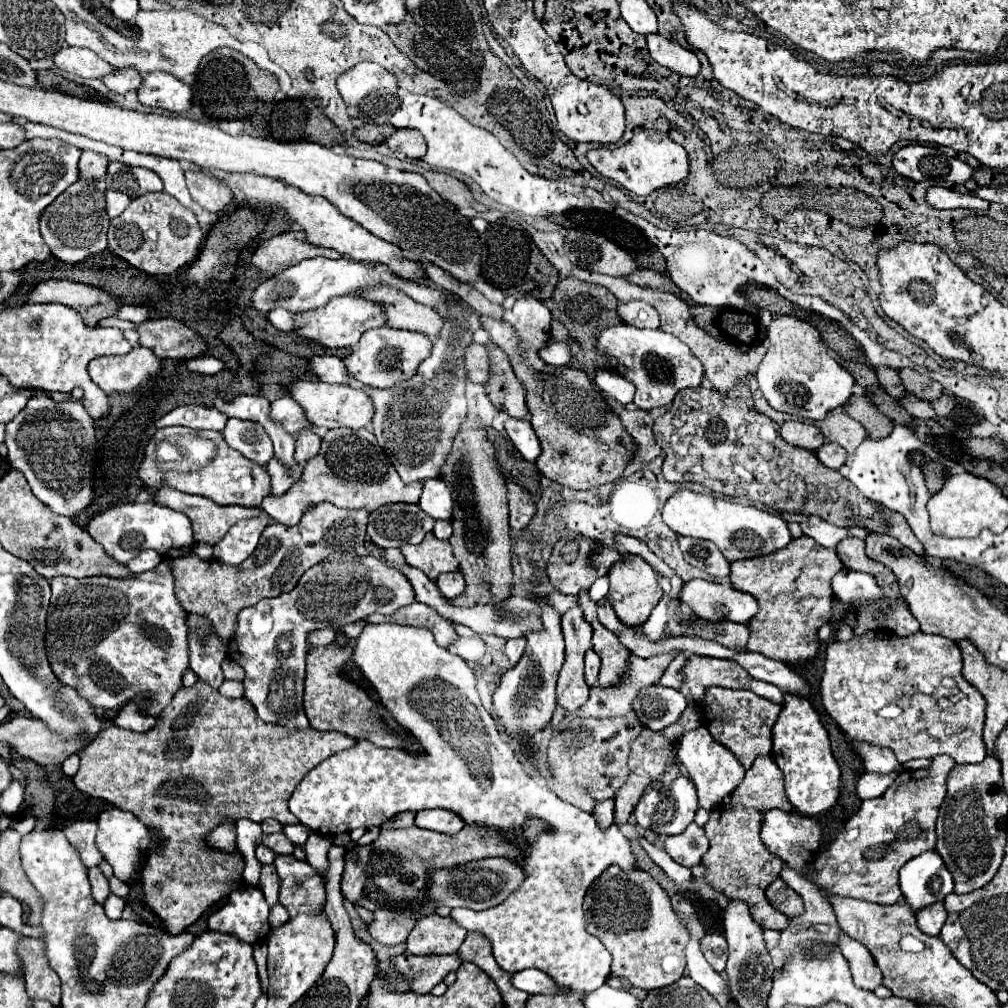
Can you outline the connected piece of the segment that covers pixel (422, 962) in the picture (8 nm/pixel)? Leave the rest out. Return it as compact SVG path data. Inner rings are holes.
M400 954L400 956L394 956L390 964L402 974L406 982L410 980L412 992L428 994L436 984L444 980L446 974L456 972L462 960L458 954L448 954L448 956Z

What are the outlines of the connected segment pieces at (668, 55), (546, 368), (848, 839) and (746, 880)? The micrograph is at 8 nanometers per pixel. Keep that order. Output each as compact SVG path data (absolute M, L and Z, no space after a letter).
M660 34L646 36L648 40L648 52L650 56L664 68L680 74L680 76L698 76L700 72L700 60L696 54L676 42L666 40Z
M486 316L480 320L484 330L492 336L492 342L508 354L518 380L528 390L526 402L530 410L530 422L542 444L542 454L536 462L538 470L546 478L574 490L588 490L616 482L628 462L612 448L612 444L636 448L636 442L624 430L618 414L614 414L606 404L600 388L588 378L586 372L570 366L544 364L538 352L520 348L520 340L516 340L510 322L498 322Z
M948 756L932 758L932 766L924 770L904 770L896 782L880 798L864 800L860 810L844 824L842 834L836 836L816 860L812 874L806 876L828 898L844 896L858 898L872 904L896 904L902 900L898 870L910 858L932 850L936 844L936 816L946 796L946 776L956 762Z
M758 756L756 762L752 764L750 770L746 770L744 780L734 788L732 792L732 800L728 804L718 804L712 812L710 812L710 820L706 822L704 830L706 836L710 840L710 850L702 856L702 866L706 868L706 880L710 882L714 892L726 894L730 900L742 900L748 904L752 918L762 926L762 928L772 928L772 930L784 930L788 926L788 916L784 916L780 910L772 908L766 900L766 888L772 884L772 880L778 878L780 870L784 868L784 860L780 860L780 856L772 856L768 852L768 848L764 846L764 842L760 840L760 828L762 828L762 818L768 810L784 810L790 812L792 804L784 794L784 776L780 772L780 768L776 766L776 762L772 760L772 756Z

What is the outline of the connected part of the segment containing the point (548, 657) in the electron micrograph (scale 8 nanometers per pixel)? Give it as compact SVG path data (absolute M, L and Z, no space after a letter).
M534 594L532 600L540 606L542 630L526 634L528 644L524 656L512 670L502 674L500 686L494 692L494 710L512 740L532 738L536 732L546 728L556 710L556 680L564 664L564 638L560 628L562 614L548 606L544 594Z

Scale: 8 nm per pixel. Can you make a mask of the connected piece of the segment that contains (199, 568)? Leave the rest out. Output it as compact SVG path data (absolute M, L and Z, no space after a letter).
M322 502L316 508L312 508L312 512L310 510L304 512L300 524L296 524L292 528L282 526L282 524L268 526L260 536L260 544L258 544L256 552L248 560L244 560L240 566L226 566L218 560L200 560L194 552L168 560L172 576L174 576L176 598L186 612L200 614L206 620L210 620L216 636L220 636L222 640L230 640L236 630L236 616L242 608L254 606L264 598L272 598L272 596L280 596L282 592L290 592L296 586L296 582L300 580L300 576L310 566L322 562L328 554L332 554L336 550L354 550L354 548L362 546L366 540L366 524L368 524L366 510L344 510L344 508L336 508L334 504Z

